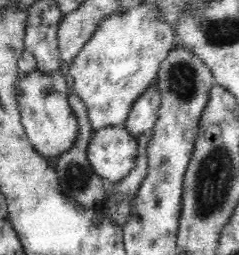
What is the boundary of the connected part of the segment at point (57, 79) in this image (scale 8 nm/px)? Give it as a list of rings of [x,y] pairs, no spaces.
[[[40,70],[26,74],[16,83],[18,109],[24,131],[38,153],[45,158],[57,158],[70,151],[78,137],[78,118],[72,112],[68,97],[71,92],[70,79],[61,73],[42,73]]]

